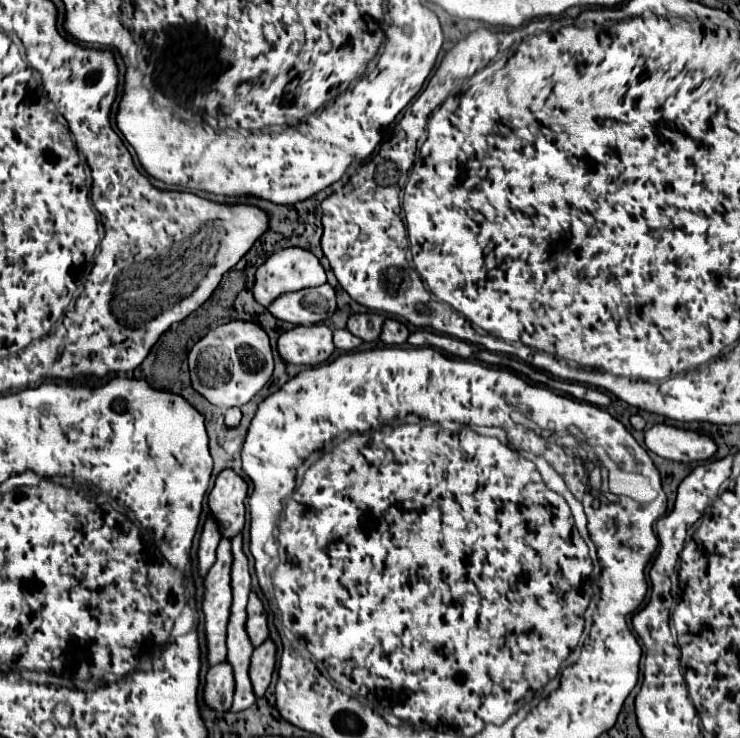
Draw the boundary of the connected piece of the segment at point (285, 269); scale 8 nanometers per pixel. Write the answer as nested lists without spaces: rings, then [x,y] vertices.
[[[284,248],[278,250],[274,254],[270,254],[258,268],[254,274],[254,300],[262,306],[268,306],[272,300],[276,300],[280,294],[284,292],[296,292],[302,288],[310,288],[310,286],[320,286],[326,282],[326,270],[324,266],[318,262],[318,258],[304,250],[304,248]]]

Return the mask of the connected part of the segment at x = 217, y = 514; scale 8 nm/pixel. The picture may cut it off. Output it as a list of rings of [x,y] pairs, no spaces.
[[[232,470],[218,474],[216,484],[208,496],[208,508],[218,522],[222,538],[234,538],[244,528],[244,500],[248,496],[248,484]]]

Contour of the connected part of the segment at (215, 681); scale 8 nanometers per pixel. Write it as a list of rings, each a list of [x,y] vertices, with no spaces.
[[[228,662],[212,666],[206,674],[204,686],[204,702],[208,708],[216,712],[226,712],[232,706],[234,696],[234,676]]]

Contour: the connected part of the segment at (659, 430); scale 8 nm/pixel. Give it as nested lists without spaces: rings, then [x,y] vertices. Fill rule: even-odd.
[[[658,424],[646,432],[646,446],[654,454],[676,462],[708,460],[716,452],[716,442],[706,434],[668,424]]]

